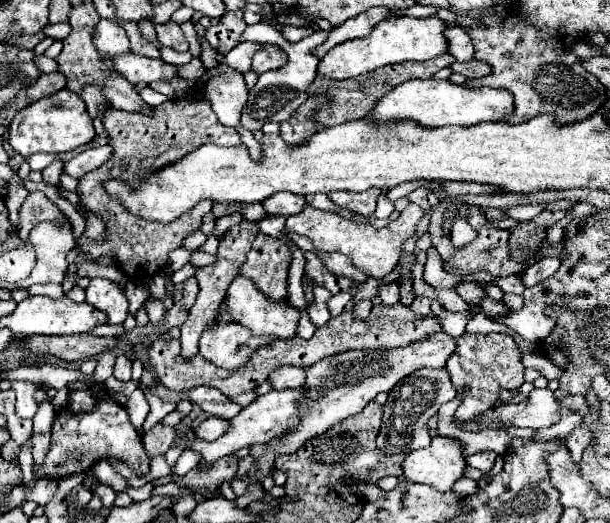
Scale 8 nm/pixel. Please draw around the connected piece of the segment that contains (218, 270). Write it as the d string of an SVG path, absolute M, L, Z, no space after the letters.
M241 220L239 224L231 226L221 242L219 242L219 250L215 254L215 262L209 264L209 266L203 266L203 268L197 268L195 272L195 278L199 280L199 286L201 286L201 292L197 296L197 302L195 306L191 308L189 312L189 318L187 322L181 326L181 356L187 360L187 358L193 358L197 354L197 346L199 346L199 338L201 338L201 332L207 330L207 324L211 324L219 312L219 306L221 302L225 300L225 294L227 294L227 286L233 282L239 266L245 262L245 256L247 252L251 250L251 242L255 240L255 236L259 234L259 226L257 222L249 222L249 220Z

